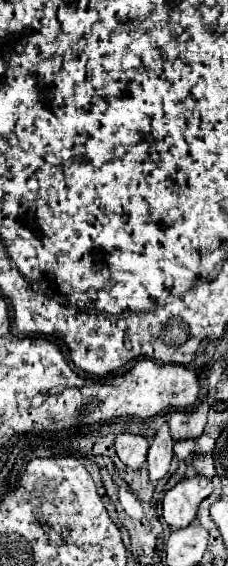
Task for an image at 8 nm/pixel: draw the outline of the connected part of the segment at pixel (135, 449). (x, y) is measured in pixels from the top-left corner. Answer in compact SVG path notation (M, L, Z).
M124 433L114 439L114 447L116 447L116 455L126 467L140 469L146 463L146 453L150 445L142 435Z

